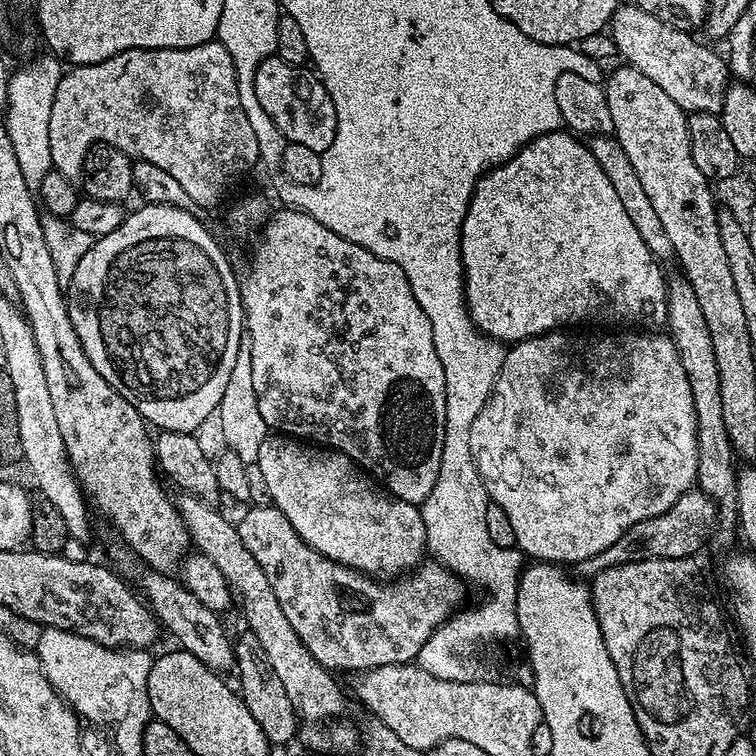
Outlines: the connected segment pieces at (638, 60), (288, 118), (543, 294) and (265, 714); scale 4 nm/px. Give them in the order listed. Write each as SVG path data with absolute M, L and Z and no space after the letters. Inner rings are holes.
M624 2L612 16L610 35L616 43L618 56L629 68L637 68L652 79L661 90L674 98L685 112L712 112L719 114L726 98L730 73L725 57L720 56L707 43L699 44L691 31L675 28L634 6ZM624 59L624 60L622 60Z
M273 55L266 58L257 68L254 77L254 91L263 109L270 114L271 121L285 137L288 144L310 146L310 150L322 153L334 142L336 115L334 102L320 81L319 75L307 67L291 64L282 57Z
M568 130L547 132L544 136L536 137L529 144L525 144L517 156L511 156L499 168L491 168L489 172L481 176L480 181L476 184L474 194L470 198L470 206L466 210L466 218L460 227L460 257L464 263L464 303L468 305L469 316L472 317L472 321L476 323L476 327L484 335L491 336L492 339L501 341L508 346L517 344L519 340L529 340L535 336L541 336L544 332L555 332L561 326L576 326L572 324L580 324L583 320L613 320L616 324L624 324L620 326L643 326L648 330L655 329L657 326L667 325L668 322L668 287L666 285L665 273L660 273L661 265L650 254L646 242L642 242L642 237L638 234L638 229L634 227L634 222L630 222L629 216L626 215L626 210L622 207L621 200L618 199L618 193L614 191L614 186L610 183L610 178L606 178L606 174L602 171L602 166L598 166L598 159L594 158L594 154L591 152L589 145Z
M247 630L241 632L240 641L237 639L234 644L234 673L240 679L238 695L244 700L246 710L250 710L254 722L258 722L262 734L266 734L269 745L291 745L298 736L298 717L282 687L282 678L278 678L278 674L274 674L274 670L268 665L268 659L260 651L260 644L254 634Z

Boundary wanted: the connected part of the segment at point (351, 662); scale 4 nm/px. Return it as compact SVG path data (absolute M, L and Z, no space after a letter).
M271 503L252 506L249 509L236 524L238 534L242 538L242 546L246 546L246 550L254 554L258 566L262 566L262 574L266 574L267 580L270 581L270 590L274 590L274 598L278 598L282 614L286 614L290 626L294 626L294 634L302 638L306 650L314 654L317 662L333 673L340 674L345 668L348 672L359 674L378 666L413 663L422 646L426 646L430 634L434 634L434 630L445 624L453 612L465 603L465 581L440 563L421 563L405 584L381 582L367 572L339 564L323 553L316 552L300 537L298 530L290 526L290 518L286 518L286 514L282 514L282 510L278 510Z

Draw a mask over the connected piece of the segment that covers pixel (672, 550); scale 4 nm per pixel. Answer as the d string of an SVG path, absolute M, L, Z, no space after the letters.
M702 491L687 492L678 498L678 502L674 502L674 506L670 506L670 510L666 510L666 514L658 514L654 518L646 518L646 522L638 522L638 526L630 526L630 530L626 530L626 534L622 534L614 546L606 546L602 554L594 554L588 560L580 561L579 575L591 578L607 568L639 560L695 557L696 551L711 538L712 528L714 532L717 524L718 513L714 501Z

